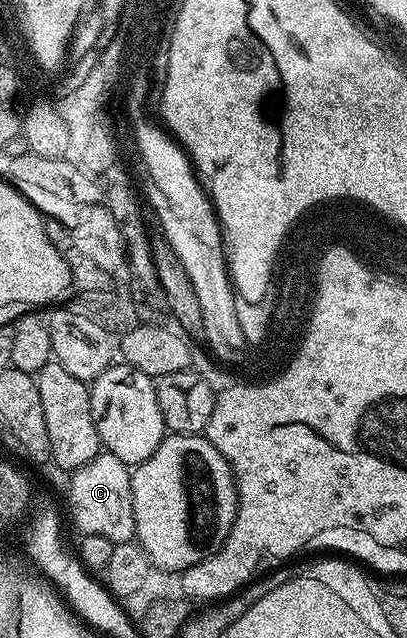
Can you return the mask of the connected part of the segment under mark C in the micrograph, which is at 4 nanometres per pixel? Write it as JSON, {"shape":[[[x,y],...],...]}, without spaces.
{"shape":[[[101,452],[96,455],[90,464],[71,471],[68,482],[68,510],[67,517],[72,517],[74,525],[80,529],[81,535],[93,534],[94,536],[106,536],[108,540],[115,543],[131,543],[136,536],[136,525],[134,524],[134,504],[132,503],[132,470],[118,456]]]}

